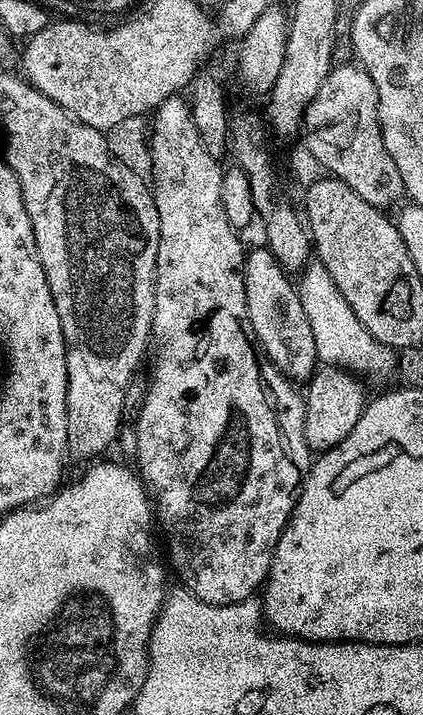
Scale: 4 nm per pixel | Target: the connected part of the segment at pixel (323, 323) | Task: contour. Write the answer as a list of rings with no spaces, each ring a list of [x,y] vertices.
[[[312,262],[299,273],[298,291],[302,310],[306,310],[306,318],[310,318],[310,330],[314,330],[314,346],[321,361],[337,368],[351,370],[361,377],[391,374],[397,353],[386,345],[379,344],[364,328],[323,265]]]

